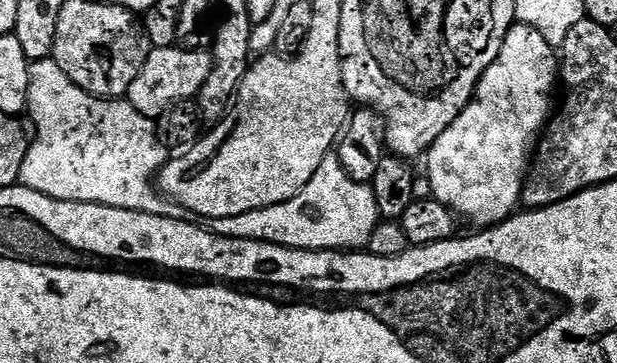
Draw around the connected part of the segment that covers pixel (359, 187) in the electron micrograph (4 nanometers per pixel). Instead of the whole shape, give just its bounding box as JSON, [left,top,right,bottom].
[200,155,379,251]

